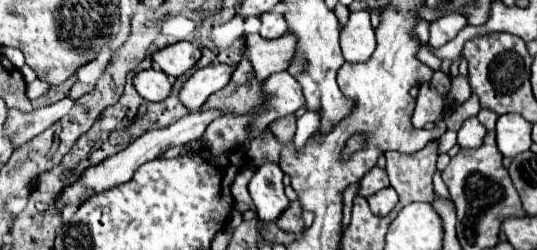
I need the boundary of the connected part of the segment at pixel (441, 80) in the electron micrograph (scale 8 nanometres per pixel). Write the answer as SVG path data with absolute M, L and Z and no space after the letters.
M441 71L434 72L430 83L442 95L447 95L447 93L451 87L450 77L448 75L443 74Z

